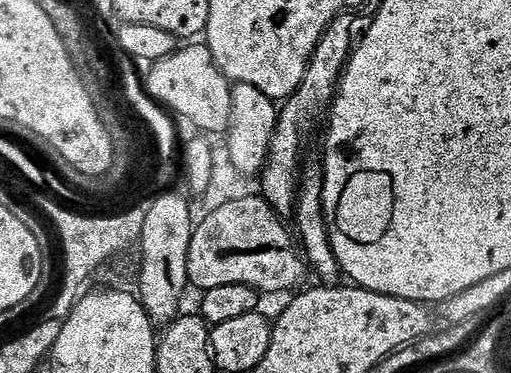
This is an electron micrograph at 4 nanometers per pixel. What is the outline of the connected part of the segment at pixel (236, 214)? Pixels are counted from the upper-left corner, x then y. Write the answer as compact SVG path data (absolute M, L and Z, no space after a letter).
M255 194L219 205L194 227L187 270L190 285L206 290L215 286L251 286L261 294L292 293L306 283L307 263L290 225Z

